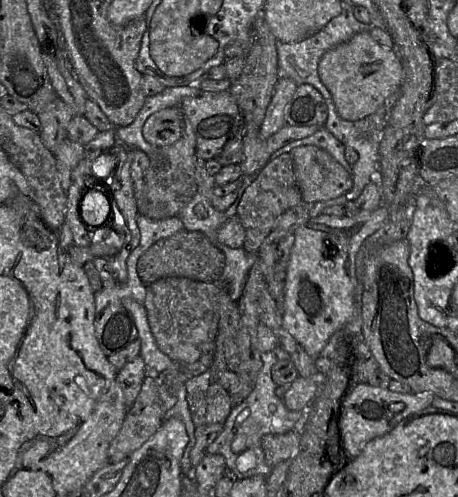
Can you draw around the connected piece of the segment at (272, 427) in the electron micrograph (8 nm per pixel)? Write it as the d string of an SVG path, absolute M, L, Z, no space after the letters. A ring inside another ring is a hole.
M274 351L261 353L263 366L257 375L256 384L249 396L240 404L234 405L224 423L221 434L207 447L207 454L221 454L226 459L228 469L232 470L239 479L254 475L266 478L273 466L264 457L261 439L266 434L284 434L305 423L306 411L289 410L282 399L275 394L277 385L272 379L272 367L278 361Z

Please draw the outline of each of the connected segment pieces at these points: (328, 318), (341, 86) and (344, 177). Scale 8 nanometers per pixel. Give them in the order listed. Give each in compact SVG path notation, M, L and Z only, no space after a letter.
M385 205L346 216L322 214L298 228L286 270L282 325L315 360L334 333L344 328L355 312L357 254L367 240L389 221Z
M370 32L358 33L349 41L328 50L320 60L318 72L332 95L340 117L352 122L362 120L384 105L389 105L390 101L398 95L403 80L403 64L397 51L380 45L372 38Z
M306 145L294 149L291 154L304 202L336 199L353 188L352 174L325 150Z

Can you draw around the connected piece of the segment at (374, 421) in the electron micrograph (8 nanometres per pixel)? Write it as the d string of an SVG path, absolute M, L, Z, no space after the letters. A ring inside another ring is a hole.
M368 383L352 387L342 402L340 414L341 444L350 460L358 457L366 444L389 433L400 421L432 405L432 392L402 394Z

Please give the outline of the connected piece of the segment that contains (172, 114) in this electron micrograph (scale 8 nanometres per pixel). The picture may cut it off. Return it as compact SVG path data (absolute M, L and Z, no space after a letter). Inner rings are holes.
M169 107L156 112L143 126L144 139L156 148L173 145L182 136L182 117L180 107Z

